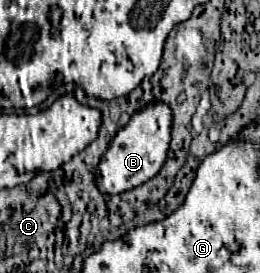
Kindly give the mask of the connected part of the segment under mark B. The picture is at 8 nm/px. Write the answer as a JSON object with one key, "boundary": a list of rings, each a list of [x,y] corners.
{"boundary":[[[149,103],[131,115],[129,123],[117,133],[109,151],[103,155],[97,167],[97,187],[101,193],[123,193],[143,185],[155,177],[163,167],[171,143],[171,107],[167,103]]]}

